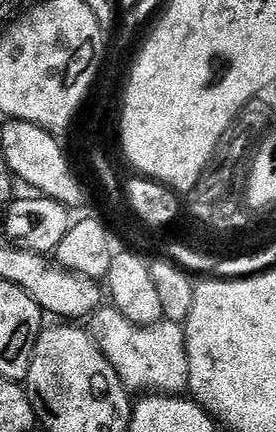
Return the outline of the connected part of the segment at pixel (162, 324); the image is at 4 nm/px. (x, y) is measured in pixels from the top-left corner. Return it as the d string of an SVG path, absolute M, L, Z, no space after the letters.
M103 305L88 316L85 330L106 360L113 365L125 387L132 390L145 387L141 390L154 389L174 395L186 390L188 381L186 332L180 324L178 326L169 319L162 319L153 325L138 327L114 307Z

